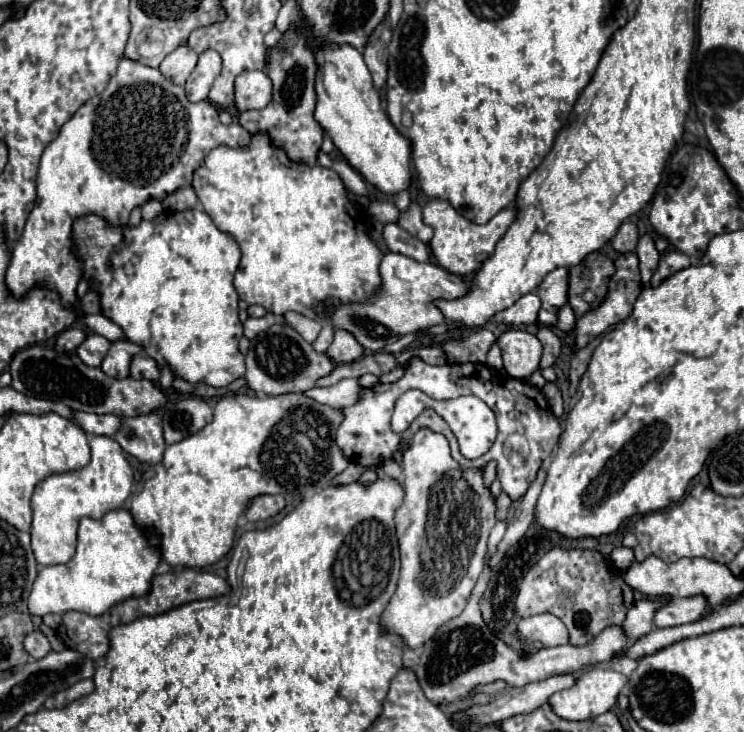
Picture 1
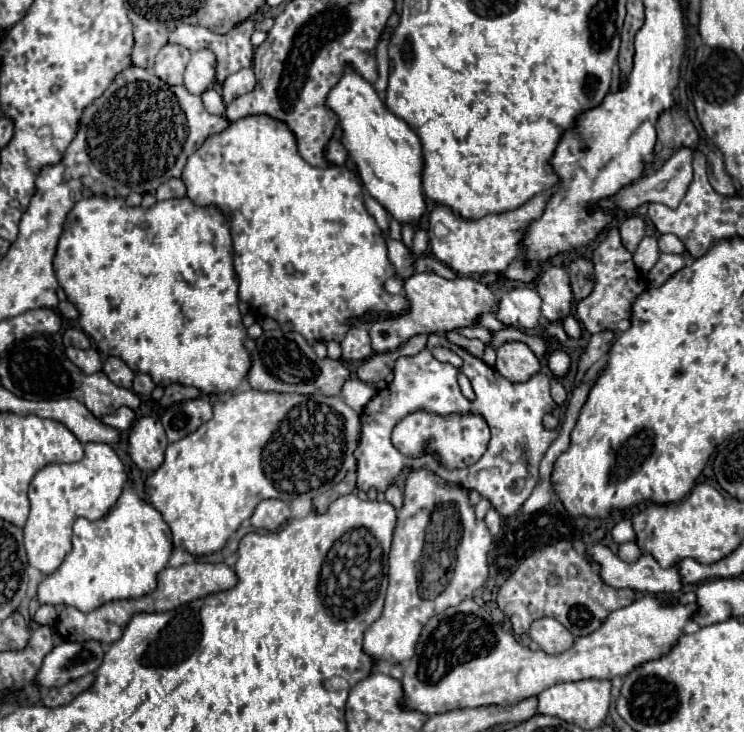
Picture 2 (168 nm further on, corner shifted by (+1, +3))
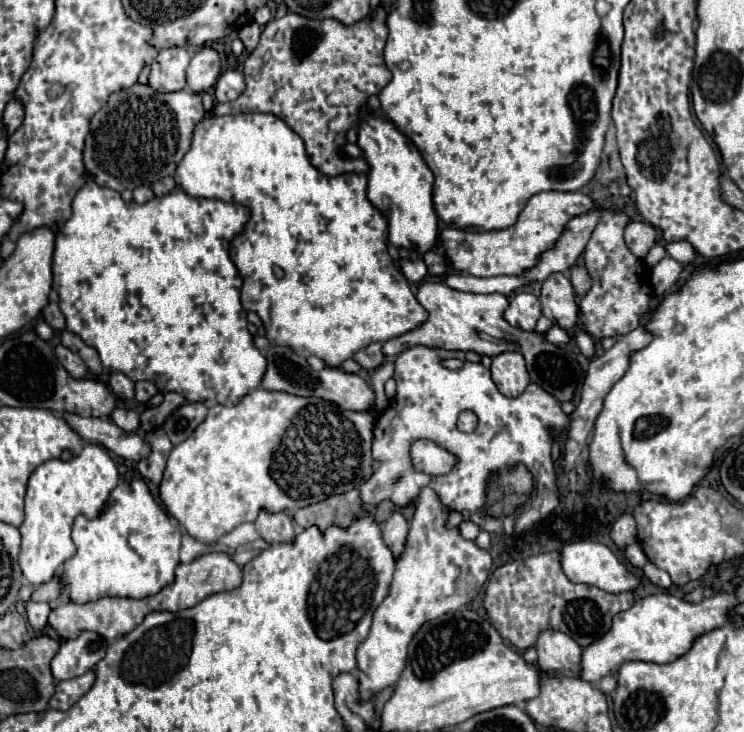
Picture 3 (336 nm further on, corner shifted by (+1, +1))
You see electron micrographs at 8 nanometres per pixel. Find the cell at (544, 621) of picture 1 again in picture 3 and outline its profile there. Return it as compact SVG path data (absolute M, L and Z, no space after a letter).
M544 630L536 642L538 664L548 672L562 676L578 676L582 648L564 632Z

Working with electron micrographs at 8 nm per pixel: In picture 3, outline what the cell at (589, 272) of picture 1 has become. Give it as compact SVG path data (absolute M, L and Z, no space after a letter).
M572 266L568 276L570 276L570 282L572 282L578 296L584 296L590 290L592 280L590 280L590 274L588 274L586 266Z

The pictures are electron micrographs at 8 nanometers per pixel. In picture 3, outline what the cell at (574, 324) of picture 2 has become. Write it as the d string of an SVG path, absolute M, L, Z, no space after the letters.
M574 332L574 342L578 344L578 348L584 356L590 358L594 354L594 340L588 332Z

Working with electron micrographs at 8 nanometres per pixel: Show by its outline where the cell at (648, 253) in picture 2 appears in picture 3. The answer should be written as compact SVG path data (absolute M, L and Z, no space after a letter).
M654 244L652 248L650 248L650 252L646 254L646 258L644 258L644 262L646 262L646 266L648 268L652 268L652 266L656 266L662 258L666 256L666 250L664 250L664 246L662 244Z

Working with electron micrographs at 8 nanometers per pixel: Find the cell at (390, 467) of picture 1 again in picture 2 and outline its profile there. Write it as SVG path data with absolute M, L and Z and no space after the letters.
M390 486L384 496L386 496L388 504L392 504L396 510L400 510L400 506L402 506L402 490L398 486Z

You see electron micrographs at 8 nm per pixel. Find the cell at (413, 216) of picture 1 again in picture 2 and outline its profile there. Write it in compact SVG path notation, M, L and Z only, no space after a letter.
M418 228L418 230L416 230L416 236L414 236L412 252L414 252L414 254L426 254L426 250L428 250L428 234L426 234L422 228Z

